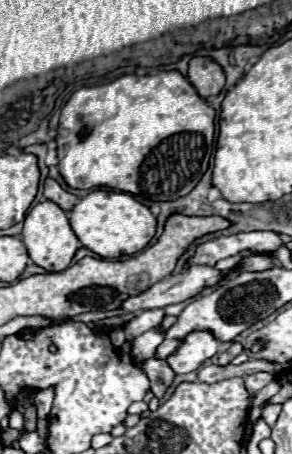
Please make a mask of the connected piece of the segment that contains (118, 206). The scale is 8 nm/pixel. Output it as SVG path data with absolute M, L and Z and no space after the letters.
M103 188L93 190L85 198L81 198L79 204L75 204L73 210L67 212L67 216L81 244L107 260L141 252L151 242L157 228L157 220L145 204L137 202L127 192L113 192Z

